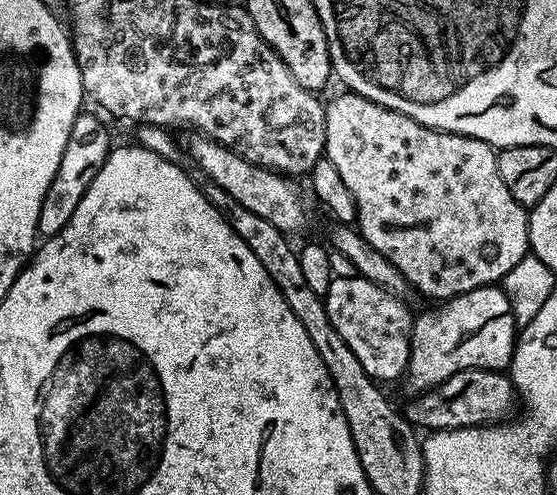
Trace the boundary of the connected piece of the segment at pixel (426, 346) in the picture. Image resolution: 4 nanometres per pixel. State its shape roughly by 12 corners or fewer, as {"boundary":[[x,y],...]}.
{"boundary":[[501,286],[413,320],[405,382],[505,372],[516,324]]}

